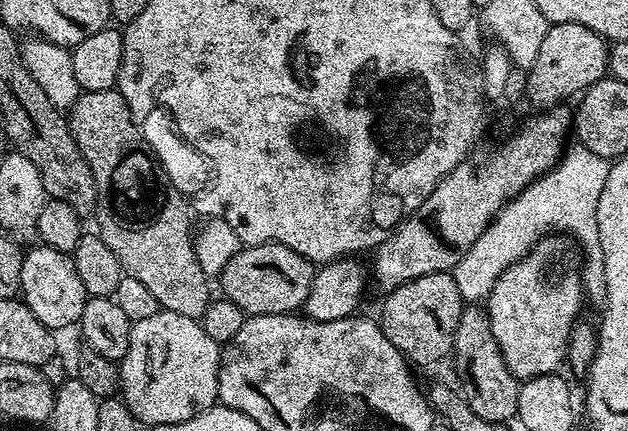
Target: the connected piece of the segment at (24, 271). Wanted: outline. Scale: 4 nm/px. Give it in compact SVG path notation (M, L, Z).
M35 244L32 250L28 249L23 255L19 293L22 302L29 308L29 312L33 312L33 316L37 316L37 320L41 320L41 324L45 324L52 332L60 332L59 330L65 329L66 326L74 327L89 297L85 292L85 284L81 284L81 276L77 276L74 257L57 248L49 248L42 244Z

